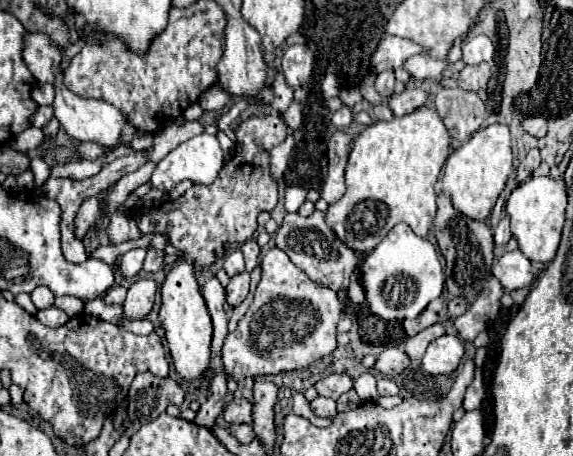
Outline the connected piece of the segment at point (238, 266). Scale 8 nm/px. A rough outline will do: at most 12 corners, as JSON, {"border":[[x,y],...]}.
{"border":[[241,249],[225,255],[223,267],[229,277],[245,271]]}

